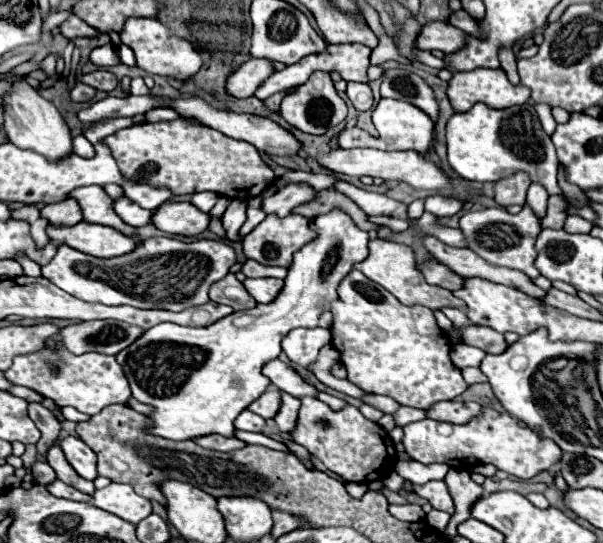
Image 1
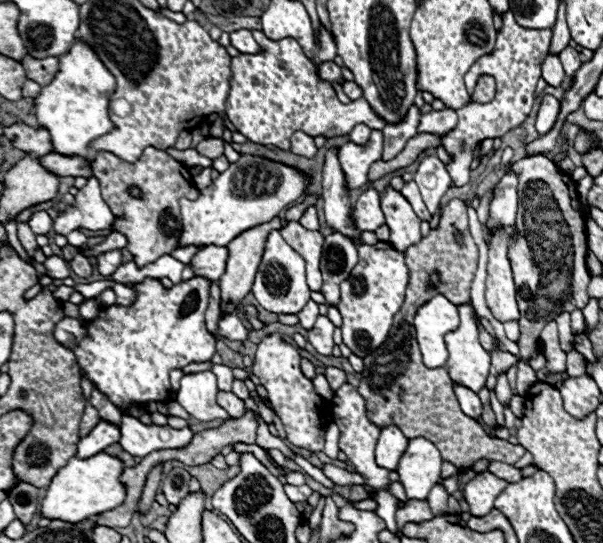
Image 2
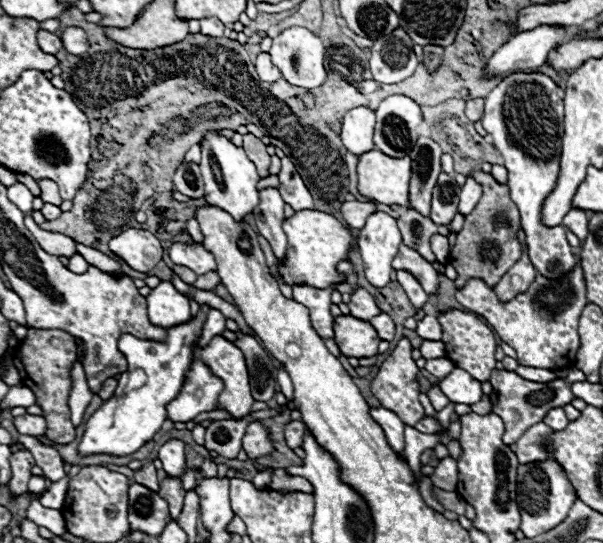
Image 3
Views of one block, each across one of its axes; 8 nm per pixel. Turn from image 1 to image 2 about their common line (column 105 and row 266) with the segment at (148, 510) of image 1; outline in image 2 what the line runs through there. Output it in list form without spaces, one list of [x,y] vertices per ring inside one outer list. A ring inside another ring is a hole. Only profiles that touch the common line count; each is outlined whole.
[[[512,228],[498,230],[492,236],[486,236],[488,244],[488,276],[486,276],[486,304],[492,316],[498,322],[520,320],[516,304],[516,286],[512,278],[512,268],[508,260],[508,238],[514,232]]]

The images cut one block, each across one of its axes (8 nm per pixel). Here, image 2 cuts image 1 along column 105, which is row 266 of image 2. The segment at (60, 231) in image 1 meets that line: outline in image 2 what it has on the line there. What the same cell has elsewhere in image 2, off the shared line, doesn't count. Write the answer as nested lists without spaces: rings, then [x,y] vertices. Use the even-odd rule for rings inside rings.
[[[276,216],[272,218],[272,222],[264,222],[260,226],[254,226],[252,230],[242,232],[236,240],[232,240],[228,244],[228,262],[226,262],[226,272],[220,276],[218,284],[220,284],[220,294],[222,294],[222,302],[220,302],[220,314],[224,318],[224,314],[232,314],[240,302],[244,300],[244,296],[252,290],[252,282],[256,276],[256,268],[260,264],[262,258],[262,250],[264,250],[264,242],[270,230],[280,230],[282,228],[282,220]]]

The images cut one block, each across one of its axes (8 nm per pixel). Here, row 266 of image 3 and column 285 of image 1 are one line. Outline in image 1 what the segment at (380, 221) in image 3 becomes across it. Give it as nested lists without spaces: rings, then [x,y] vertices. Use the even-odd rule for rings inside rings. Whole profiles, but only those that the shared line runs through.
[[[272,360],[268,364],[264,364],[262,374],[270,378],[270,382],[282,390],[288,392],[290,396],[296,398],[304,398],[304,396],[316,396],[316,388],[312,388],[310,384],[304,384],[304,380],[294,372],[294,368],[290,368],[288,364],[280,362],[280,360]]]

